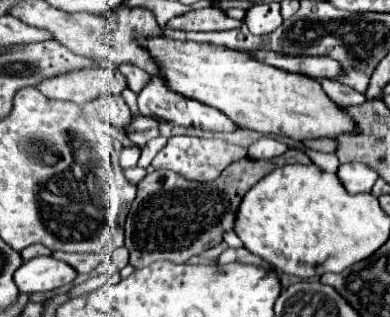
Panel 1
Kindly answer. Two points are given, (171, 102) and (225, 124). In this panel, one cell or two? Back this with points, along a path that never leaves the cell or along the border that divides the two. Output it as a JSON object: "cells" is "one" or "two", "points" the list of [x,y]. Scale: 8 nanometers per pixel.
{"cells":"one","points":[[174,111],[188,114]]}

